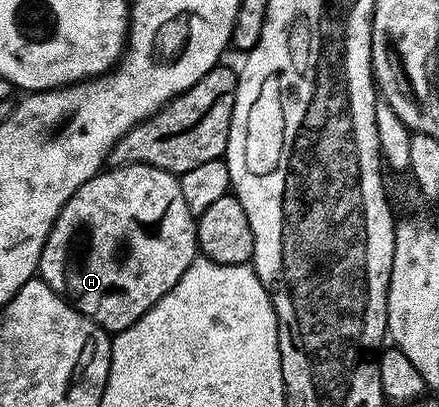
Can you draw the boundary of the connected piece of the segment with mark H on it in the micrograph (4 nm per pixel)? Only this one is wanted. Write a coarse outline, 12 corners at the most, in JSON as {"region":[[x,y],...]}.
{"region":[[108,167],[38,279],[108,334],[197,259],[179,176]]}

